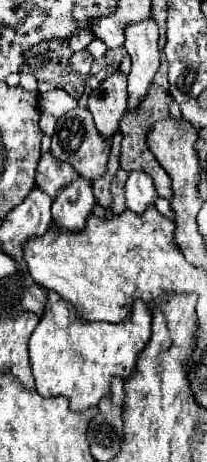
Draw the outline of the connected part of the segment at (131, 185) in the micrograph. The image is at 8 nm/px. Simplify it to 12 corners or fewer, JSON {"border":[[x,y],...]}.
{"border":[[132,171],[126,181],[126,205],[142,215],[158,193],[150,175]]}

